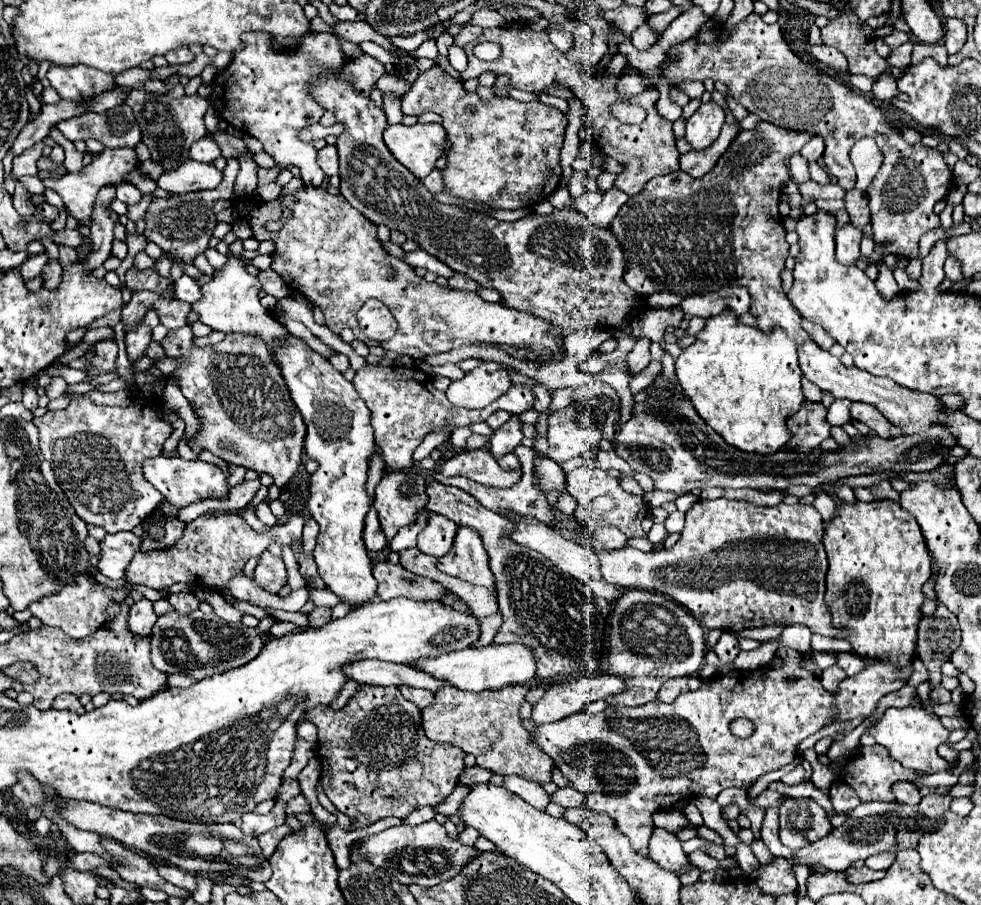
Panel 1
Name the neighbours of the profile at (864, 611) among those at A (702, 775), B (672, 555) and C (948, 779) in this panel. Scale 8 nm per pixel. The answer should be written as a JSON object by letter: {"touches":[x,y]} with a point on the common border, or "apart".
{"A":{"touches":[890,663]},"B":{"touches":[825,585]},"C":"apart"}

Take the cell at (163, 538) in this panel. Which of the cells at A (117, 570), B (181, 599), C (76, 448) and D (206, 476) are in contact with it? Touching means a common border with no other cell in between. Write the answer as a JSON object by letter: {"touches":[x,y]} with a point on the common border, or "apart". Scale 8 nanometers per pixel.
{"A":{"touches":[139,539]},"B":"apart","C":{"touches":[149,514]},"D":{"touches":[172,503]}}

